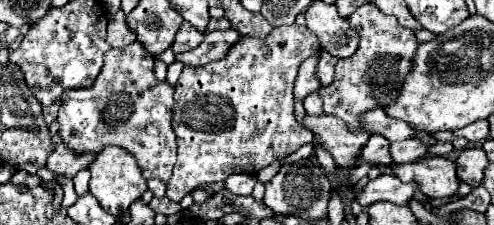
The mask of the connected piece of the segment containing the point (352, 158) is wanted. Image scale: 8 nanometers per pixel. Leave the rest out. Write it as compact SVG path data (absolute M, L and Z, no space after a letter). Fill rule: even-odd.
M332 115L322 117L310 117L304 119L306 129L316 133L324 145L324 149L332 155L334 163L338 167L356 167L360 165L360 151L364 143L368 143L370 133L368 131L348 131L340 119Z

